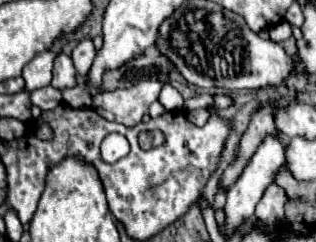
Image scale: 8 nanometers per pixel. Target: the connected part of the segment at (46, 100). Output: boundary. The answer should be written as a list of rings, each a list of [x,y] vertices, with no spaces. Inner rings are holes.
[[[44,86],[40,90],[34,90],[34,94],[32,94],[34,106],[38,106],[42,110],[52,110],[54,106],[60,104],[60,100],[62,100],[60,90],[54,88],[54,86]]]

